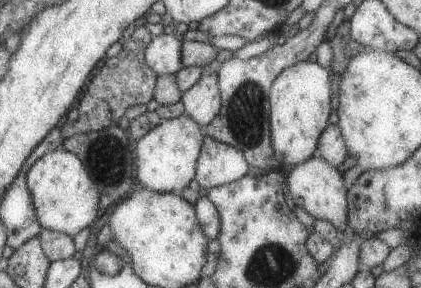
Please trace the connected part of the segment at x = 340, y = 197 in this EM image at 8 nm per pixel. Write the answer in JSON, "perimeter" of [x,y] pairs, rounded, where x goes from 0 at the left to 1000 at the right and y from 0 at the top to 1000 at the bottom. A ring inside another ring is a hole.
{"perimeter":[[[758,535],[743,538],[720,563],[720,569],[710,569],[710,576],[679,594],[682,663],[691,670],[703,715],[720,722],[751,764],[786,771],[786,778],[798,785],[808,813],[829,795],[827,660],[817,646],[815,608],[815,597],[808,597],[791,569],[781,569]]]}

